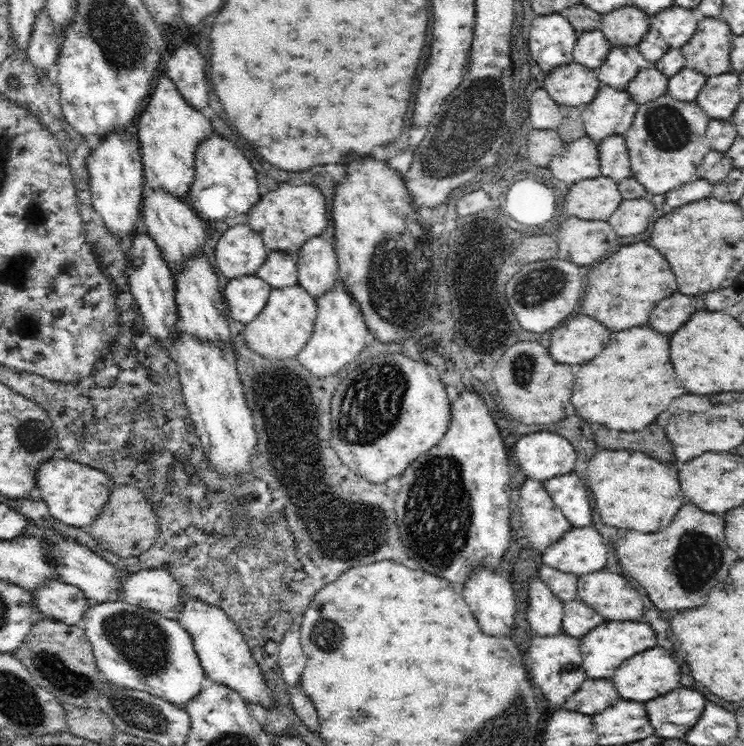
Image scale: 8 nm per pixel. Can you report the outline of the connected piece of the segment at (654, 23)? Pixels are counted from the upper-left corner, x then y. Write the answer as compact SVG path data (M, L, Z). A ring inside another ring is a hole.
M674 3L659 10L651 20L651 26L662 35L670 47L680 49L696 34L700 17L695 10Z

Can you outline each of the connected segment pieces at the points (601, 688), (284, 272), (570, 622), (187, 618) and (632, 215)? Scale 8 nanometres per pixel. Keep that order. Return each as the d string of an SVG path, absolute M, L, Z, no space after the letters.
M610 678L588 679L574 696L570 696L570 702L566 702L564 708L574 712L584 712L584 714L596 714L612 706L616 700L618 700L618 692Z
M269 251L257 275L274 288L294 286L298 276L296 258L287 252Z
M578 597L563 603L563 632L574 638L582 638L603 620L603 616Z
M187 599L175 614L178 622L182 623L192 635L194 648L201 660L208 682L222 683L238 692L246 700L259 704L265 710L273 705L271 690L267 688L262 671L258 668L252 648L248 646L242 631L236 628L233 620L218 606L198 599Z
M647 196L636 200L623 200L618 210L607 220L615 231L616 236L636 236L642 234L654 214L654 203Z

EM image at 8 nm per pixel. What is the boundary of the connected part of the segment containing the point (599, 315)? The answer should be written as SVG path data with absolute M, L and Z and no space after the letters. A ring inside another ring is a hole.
M636 242L632 246L622 246L616 254L604 258L590 270L582 306L588 316L604 322L612 330L622 330L638 322L648 322L652 302L668 298L674 290L676 280L666 258L646 242Z

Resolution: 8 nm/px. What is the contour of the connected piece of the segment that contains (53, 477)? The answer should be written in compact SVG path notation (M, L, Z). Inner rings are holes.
M58 454L52 459L41 462L35 474L36 488L46 503L52 516L64 524L82 526L88 529L91 522L104 510L111 490L116 486L111 476L96 470L93 466L82 465Z

